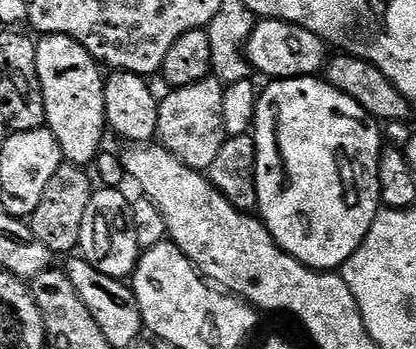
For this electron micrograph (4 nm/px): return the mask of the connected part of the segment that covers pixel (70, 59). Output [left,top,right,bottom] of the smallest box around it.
[36,33,108,167]

